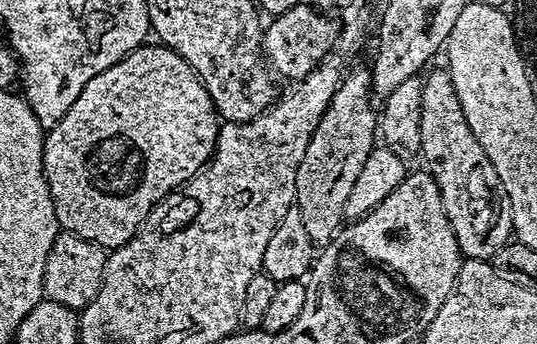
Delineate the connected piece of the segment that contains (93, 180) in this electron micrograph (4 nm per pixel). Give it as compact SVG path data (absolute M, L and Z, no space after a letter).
M145 43L136 49L129 49L120 58L120 61L114 63L106 71L94 75L94 79L90 79L90 83L86 83L86 87L82 87L82 95L78 95L78 99L74 99L74 107L70 107L70 111L66 111L64 118L53 129L47 130L44 138L44 178L52 196L54 211L61 230L99 245L105 251L118 249L127 243L139 231L152 209L160 201L165 201L172 193L187 185L211 161L212 155L216 151L218 114L216 108L212 106L210 95L200 81L199 75L193 71L190 63L186 63L186 59L182 59L182 55L178 55L167 45L152 44Z

